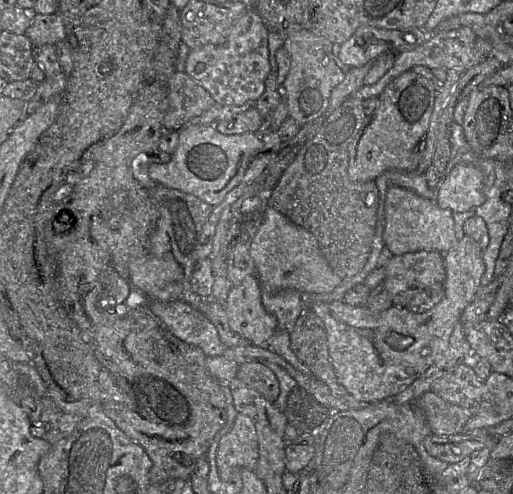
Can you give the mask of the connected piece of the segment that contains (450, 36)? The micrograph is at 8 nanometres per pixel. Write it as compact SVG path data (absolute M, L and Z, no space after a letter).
M469 27L436 32L428 35L427 40L413 50L397 53L393 66L372 85L364 85L349 98L368 99L378 97L385 87L401 74L411 71L415 66L426 66L431 69L444 68L446 70L466 71L480 64L486 57L476 49L476 33Z

